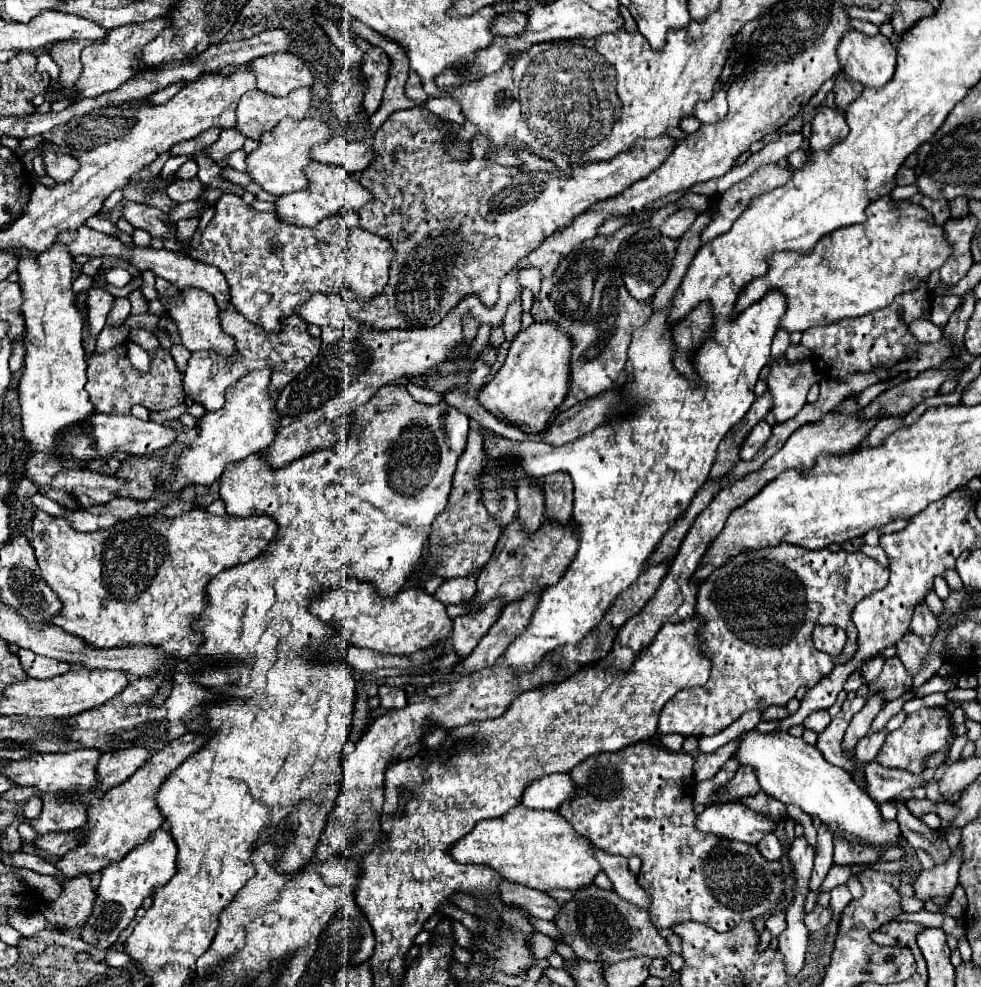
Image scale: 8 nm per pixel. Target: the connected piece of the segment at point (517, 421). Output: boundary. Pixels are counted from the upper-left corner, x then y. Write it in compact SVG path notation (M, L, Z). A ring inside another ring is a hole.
M533 323L511 343L509 355L497 375L481 389L479 403L497 419L519 427L523 433L541 433L569 389L571 339L551 323Z

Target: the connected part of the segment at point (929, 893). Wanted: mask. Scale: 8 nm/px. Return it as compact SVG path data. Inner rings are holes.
M959 847L951 853L951 857L939 865L935 865L933 869L921 871L921 875L915 881L915 889L917 889L917 897L923 899L931 899L935 895L943 895L943 897L951 897L955 885L957 885L957 877L959 877L959 867L963 863L963 853L959 853Z

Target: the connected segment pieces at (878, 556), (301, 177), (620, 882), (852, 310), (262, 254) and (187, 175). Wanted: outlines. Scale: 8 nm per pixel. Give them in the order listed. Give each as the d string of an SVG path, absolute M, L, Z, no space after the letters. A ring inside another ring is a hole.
M863 543L863 545L859 547L859 551L863 551L863 553L867 553L869 557L873 557L875 561L879 561L881 565L885 565L885 567L887 567L887 555L885 555L885 551L883 551L881 547L871 547L871 545L867 545L867 543Z
M285 119L281 121L271 133L263 133L257 151L247 155L247 173L253 183L257 183L263 191L273 193L273 195L283 195L291 191L299 191L307 187L307 177L303 169L311 161L311 147L317 143L323 143L331 137L331 131L325 123L315 121L315 119L303 119L303 121L293 121Z
M595 847L595 859L603 865L603 871L607 873L607 877L611 879L613 883L613 889L623 897L627 899L629 903L633 905L639 905L643 909L649 907L649 895L647 891L637 883L637 877L627 869L627 859L625 857L619 857L619 855L607 855L603 853L599 847ZM609 867L611 873L609 873Z
M885 195L867 207L865 223L849 225L825 235L809 253L773 253L767 259L769 271L751 281L739 295L733 317L759 301L769 289L781 289L787 297L787 313L779 327L789 333L829 325L845 317L867 315L887 307L895 295L907 293L915 289L915 285L927 281L949 255L951 243L947 241L943 227L935 225L931 213L917 203L895 203Z
M227 193L215 203L215 217L201 233L201 243L193 249L193 259L219 267L231 287L231 297L235 309L247 317L251 323L263 327L265 331L279 331L281 319L295 313L295 307L303 305L313 293L339 293L345 285L365 299L373 299L383 285L387 285L389 263L395 255L391 243L379 235L373 235L361 227L349 229L338 214L319 221L315 227L287 225L279 221L273 213L253 211L243 203L241 197Z
M189 159L187 163L183 163L183 165L175 171L173 181L177 181L177 179L193 179L193 177L197 177L197 171L199 171L197 163L195 163L193 159Z

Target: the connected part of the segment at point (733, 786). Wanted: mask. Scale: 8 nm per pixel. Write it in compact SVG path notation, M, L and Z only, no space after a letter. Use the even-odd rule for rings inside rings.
M739 767L735 777L723 789L719 789L719 793L715 793L715 803L731 803L743 797L753 797L759 791L761 787L755 777L755 771L749 767Z

